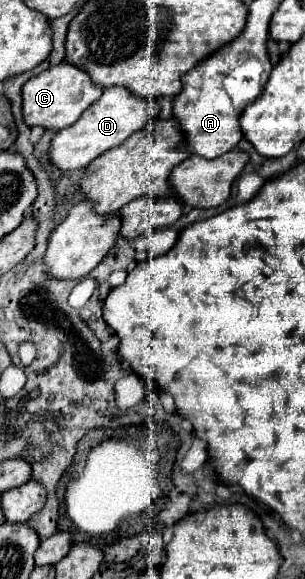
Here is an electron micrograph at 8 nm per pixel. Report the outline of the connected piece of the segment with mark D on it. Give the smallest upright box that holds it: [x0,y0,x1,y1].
[49,87,159,171]

